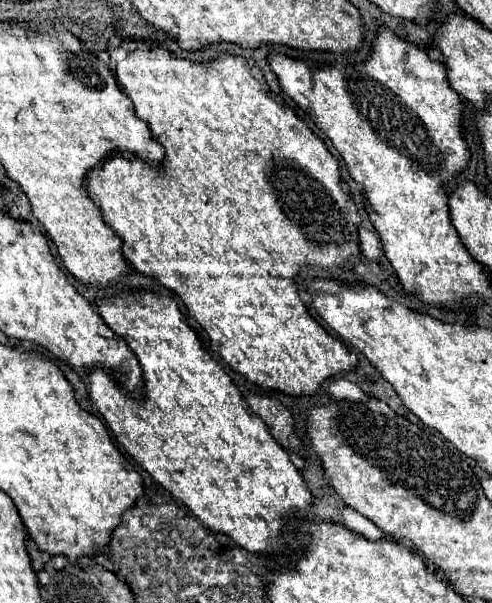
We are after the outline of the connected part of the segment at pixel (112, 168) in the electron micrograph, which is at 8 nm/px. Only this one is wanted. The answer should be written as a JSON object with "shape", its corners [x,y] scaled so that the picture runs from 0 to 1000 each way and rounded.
{"shape":[[[248,66],[240,76],[224,76],[220,90],[224,90],[224,116],[232,119],[244,149],[272,169],[276,192],[301,202],[309,229],[333,245],[333,265],[309,272],[293,269],[289,262],[276,262],[276,255],[268,252],[232,252],[220,265],[207,269],[207,275],[179,282],[171,295],[175,322],[187,328],[191,338],[199,338],[211,368],[244,391],[252,428],[280,451],[313,458],[317,464],[325,464],[325,471],[354,481],[378,504],[386,524],[394,524],[398,534],[427,557],[431,580],[443,584],[472,614],[496,620],[508,633],[537,643],[561,643],[581,653],[626,657],[638,653],[663,627],[711,617],[728,600],[724,587],[711,584],[687,561],[663,561],[659,544],[626,521],[618,501],[606,491],[606,481],[577,481],[565,478],[565,468],[557,468],[565,461],[602,461],[610,444],[622,438],[654,444],[683,444],[683,441],[711,444],[711,438],[732,434],[728,381],[699,358],[707,322],[699,322],[691,312],[695,299],[691,275],[687,265],[667,252],[663,239],[626,212],[626,206],[614,196],[602,192],[602,186],[589,176],[581,176],[581,169],[565,156],[549,153],[533,119],[520,113],[512,96],[492,96],[459,86],[419,103],[394,103],[362,96],[350,86],[325,76],[309,76],[297,66]]]}

